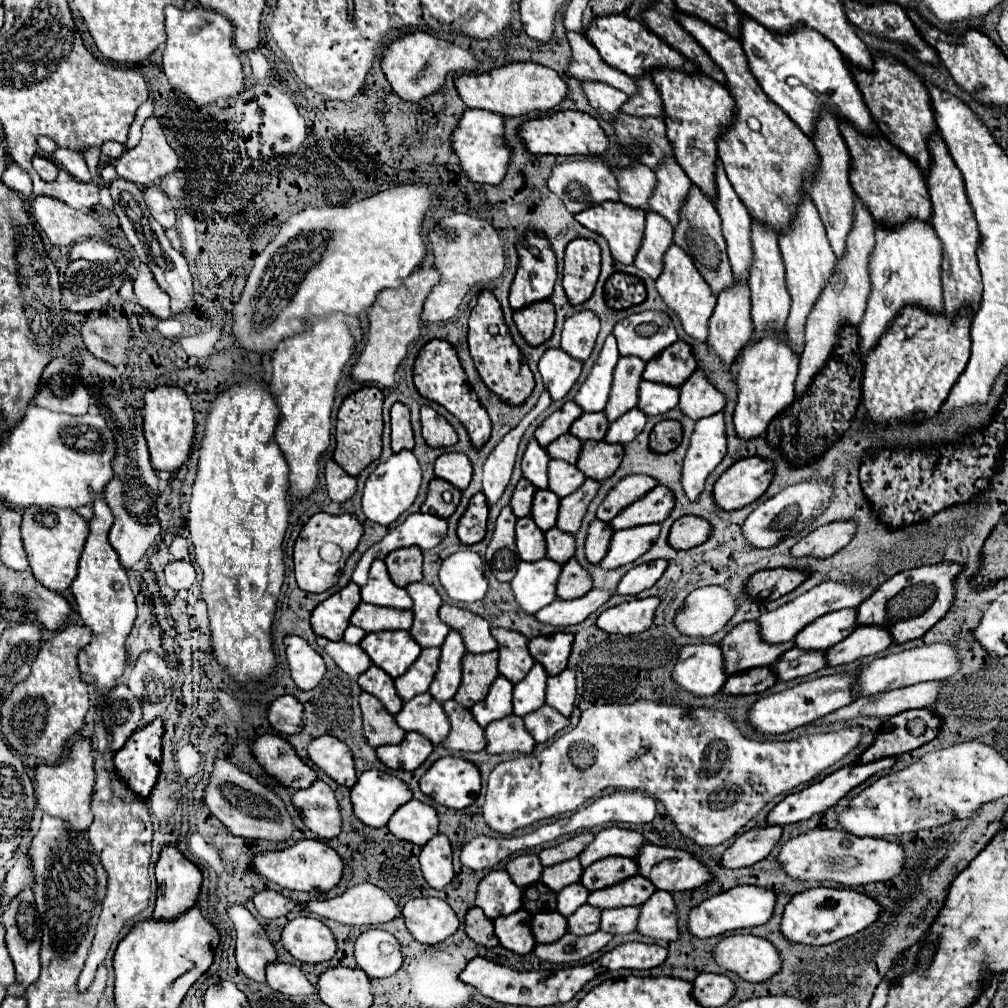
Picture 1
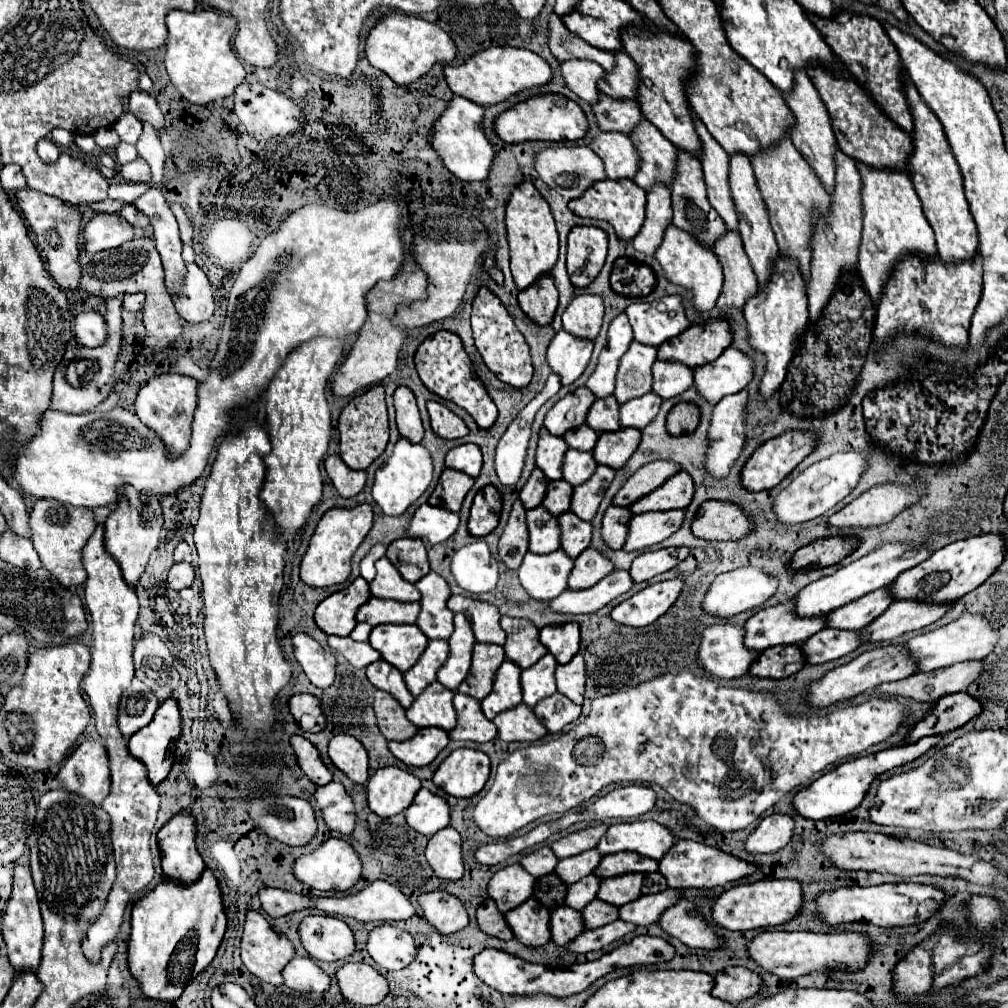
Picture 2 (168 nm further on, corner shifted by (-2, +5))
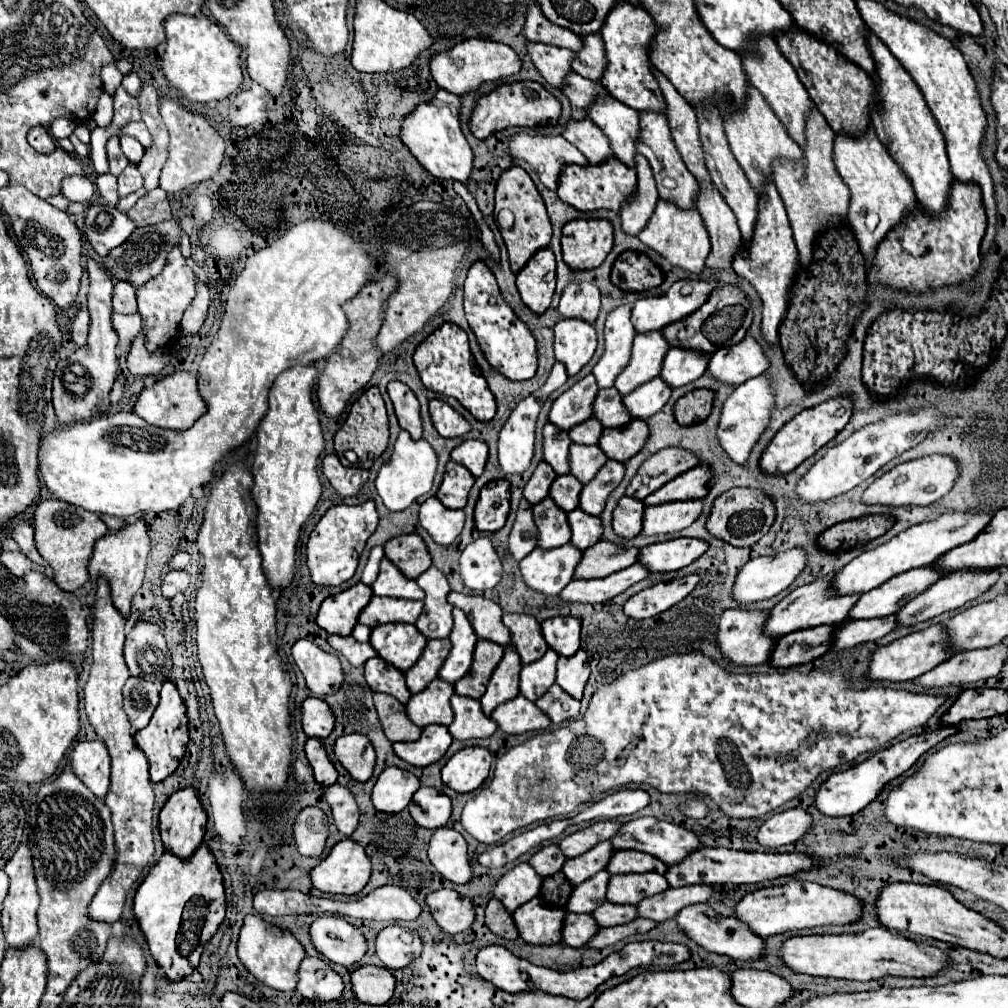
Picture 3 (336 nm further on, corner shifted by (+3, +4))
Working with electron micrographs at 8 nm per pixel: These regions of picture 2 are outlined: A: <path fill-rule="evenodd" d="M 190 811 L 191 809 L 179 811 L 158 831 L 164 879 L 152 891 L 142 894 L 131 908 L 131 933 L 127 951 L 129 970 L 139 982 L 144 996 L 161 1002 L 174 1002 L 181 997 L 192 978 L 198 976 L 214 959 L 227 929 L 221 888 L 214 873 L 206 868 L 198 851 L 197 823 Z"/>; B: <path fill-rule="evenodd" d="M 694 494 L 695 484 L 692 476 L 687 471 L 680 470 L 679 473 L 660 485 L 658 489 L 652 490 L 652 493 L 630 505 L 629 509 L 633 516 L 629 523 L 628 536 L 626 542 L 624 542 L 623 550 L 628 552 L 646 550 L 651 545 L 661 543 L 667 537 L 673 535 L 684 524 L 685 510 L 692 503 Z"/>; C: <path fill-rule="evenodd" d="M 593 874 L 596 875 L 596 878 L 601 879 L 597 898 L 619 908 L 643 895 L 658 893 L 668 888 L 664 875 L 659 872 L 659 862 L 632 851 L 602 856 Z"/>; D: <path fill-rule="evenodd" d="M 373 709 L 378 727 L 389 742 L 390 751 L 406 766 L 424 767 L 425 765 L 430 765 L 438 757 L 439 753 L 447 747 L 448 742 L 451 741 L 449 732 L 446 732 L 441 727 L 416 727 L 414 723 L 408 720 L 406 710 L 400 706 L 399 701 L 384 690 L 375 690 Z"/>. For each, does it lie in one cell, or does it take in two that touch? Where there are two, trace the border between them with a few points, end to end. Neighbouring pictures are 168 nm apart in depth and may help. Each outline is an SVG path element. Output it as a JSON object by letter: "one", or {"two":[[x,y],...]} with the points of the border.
{"A":{"two":[[205,867],[199,876],[191,882],[182,883],[178,880],[164,878]]},"B":{"two":[[684,510],[681,508],[648,510],[633,515]]},"C":{"two":[[658,871],[626,872],[601,880]]},"D":{"two":[[419,728],[411,737],[405,740],[391,740],[389,742]]}}

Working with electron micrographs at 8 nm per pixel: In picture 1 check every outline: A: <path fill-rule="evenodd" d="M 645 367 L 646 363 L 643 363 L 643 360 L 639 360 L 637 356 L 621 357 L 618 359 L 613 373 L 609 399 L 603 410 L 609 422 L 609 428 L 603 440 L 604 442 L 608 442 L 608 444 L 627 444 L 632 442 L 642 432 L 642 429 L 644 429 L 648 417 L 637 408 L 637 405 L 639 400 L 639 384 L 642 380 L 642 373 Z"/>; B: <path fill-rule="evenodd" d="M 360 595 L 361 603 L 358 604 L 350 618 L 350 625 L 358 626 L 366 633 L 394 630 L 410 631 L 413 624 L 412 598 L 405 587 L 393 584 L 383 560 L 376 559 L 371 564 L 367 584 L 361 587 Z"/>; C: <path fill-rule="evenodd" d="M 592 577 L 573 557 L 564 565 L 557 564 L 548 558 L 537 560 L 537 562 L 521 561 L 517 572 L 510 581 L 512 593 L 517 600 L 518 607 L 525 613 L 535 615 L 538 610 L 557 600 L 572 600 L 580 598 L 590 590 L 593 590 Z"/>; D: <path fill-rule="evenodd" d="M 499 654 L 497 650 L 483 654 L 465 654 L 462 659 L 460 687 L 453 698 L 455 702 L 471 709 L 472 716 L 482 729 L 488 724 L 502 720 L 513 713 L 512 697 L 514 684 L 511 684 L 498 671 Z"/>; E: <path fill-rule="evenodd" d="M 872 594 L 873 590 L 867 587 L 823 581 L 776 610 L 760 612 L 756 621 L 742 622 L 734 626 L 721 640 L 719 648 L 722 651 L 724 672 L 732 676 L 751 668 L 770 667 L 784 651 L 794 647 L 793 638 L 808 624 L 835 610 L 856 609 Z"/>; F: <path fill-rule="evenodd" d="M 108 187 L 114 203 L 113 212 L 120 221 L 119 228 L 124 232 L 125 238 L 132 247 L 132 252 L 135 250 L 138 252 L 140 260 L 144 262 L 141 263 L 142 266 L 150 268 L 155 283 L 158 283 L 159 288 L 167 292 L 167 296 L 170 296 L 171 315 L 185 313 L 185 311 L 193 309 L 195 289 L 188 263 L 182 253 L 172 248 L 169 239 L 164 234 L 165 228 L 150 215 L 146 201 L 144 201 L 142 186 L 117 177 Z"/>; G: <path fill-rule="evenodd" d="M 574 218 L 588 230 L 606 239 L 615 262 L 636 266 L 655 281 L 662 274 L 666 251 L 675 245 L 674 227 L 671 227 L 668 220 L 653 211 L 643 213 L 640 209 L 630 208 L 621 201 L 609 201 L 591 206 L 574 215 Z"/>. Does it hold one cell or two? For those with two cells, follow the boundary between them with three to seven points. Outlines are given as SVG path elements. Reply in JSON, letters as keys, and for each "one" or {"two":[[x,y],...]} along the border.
{"A":{"two":[[636,407],[626,411],[609,423]]},"B":{"two":[[361,602],[366,601],[376,605],[411,609]]},"C":{"two":[[562,565],[555,584],[554,595],[556,598]]},"D":{"two":[[498,674],[489,686],[486,695],[471,709]]},"E":{"two":[[756,621],[758,634],[765,642],[778,644],[786,643],[790,639],[792,640]]},"F":"one","G":{"two":[[646,213],[641,244],[634,256],[633,264]]}}

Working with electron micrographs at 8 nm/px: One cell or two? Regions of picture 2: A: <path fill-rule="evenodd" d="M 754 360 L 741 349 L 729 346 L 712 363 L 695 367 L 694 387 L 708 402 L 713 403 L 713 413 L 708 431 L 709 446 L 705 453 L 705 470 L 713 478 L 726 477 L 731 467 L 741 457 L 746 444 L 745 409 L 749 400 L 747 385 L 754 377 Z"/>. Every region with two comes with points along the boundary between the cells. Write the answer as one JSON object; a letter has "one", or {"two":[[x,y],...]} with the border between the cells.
{"A":{"two":[[746,388],[742,388],[732,394],[727,394],[715,405]]}}

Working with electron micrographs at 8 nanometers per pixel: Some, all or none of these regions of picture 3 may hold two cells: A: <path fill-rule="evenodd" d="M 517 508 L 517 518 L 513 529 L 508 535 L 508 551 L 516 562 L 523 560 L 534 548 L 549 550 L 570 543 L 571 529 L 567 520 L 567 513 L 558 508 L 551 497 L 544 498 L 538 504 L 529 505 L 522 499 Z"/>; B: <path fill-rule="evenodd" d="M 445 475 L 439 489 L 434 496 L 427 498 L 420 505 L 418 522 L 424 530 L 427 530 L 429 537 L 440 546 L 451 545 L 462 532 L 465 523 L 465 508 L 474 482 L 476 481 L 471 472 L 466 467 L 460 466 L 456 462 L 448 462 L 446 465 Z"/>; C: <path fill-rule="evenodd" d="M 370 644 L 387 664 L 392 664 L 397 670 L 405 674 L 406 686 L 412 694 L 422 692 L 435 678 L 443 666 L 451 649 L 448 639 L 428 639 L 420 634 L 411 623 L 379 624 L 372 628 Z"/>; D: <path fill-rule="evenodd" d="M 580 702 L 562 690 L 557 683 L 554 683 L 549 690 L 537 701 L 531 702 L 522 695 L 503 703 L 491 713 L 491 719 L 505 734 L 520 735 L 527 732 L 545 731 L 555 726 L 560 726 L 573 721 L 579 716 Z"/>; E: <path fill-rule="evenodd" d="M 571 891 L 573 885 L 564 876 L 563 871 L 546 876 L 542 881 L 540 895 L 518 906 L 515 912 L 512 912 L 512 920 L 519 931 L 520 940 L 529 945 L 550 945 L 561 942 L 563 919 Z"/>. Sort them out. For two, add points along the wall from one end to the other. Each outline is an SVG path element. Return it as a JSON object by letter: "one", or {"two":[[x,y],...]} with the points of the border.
{"A":{"two":[[532,505],[532,521],[537,532],[536,546]]},"B":{"two":[[433,496],[449,508],[461,509]]},"C":{"two":[[428,639],[416,662],[404,673]]},"D":{"two":[[533,703],[547,716],[552,725]]},"E":{"two":[[539,896],[548,906],[565,909]]}}

